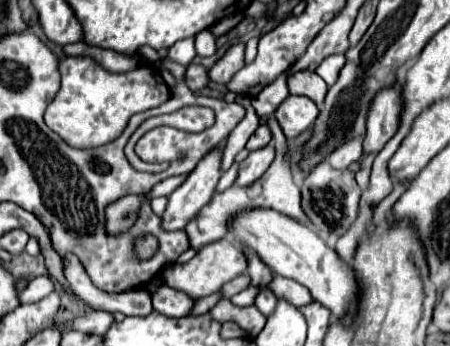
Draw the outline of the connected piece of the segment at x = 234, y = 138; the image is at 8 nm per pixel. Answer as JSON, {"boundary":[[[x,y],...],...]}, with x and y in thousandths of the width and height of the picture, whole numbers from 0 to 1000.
{"boundary":[[[547,312],[547,335],[542,347],[511,382],[507,393],[507,416],[498,428],[498,451],[493,451],[493,468],[489,468],[489,491],[502,497],[516,468],[520,468],[520,451],[547,422],[551,410],[551,393],[573,370],[573,335],[564,324],[564,312]]]}

